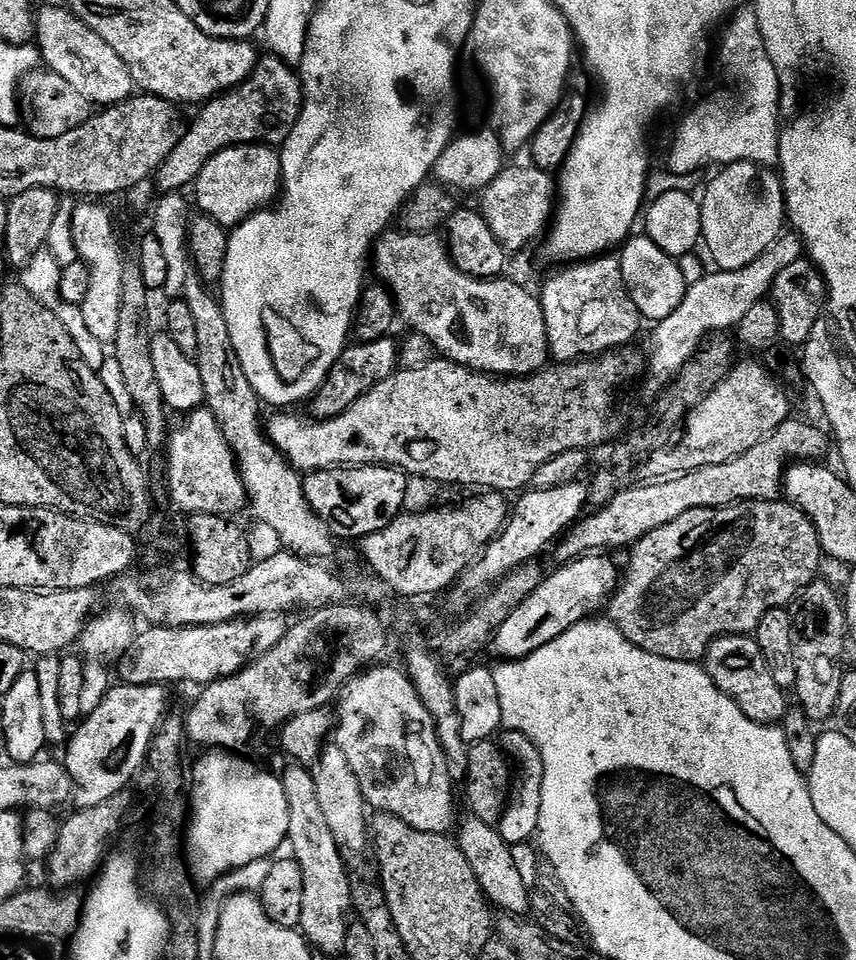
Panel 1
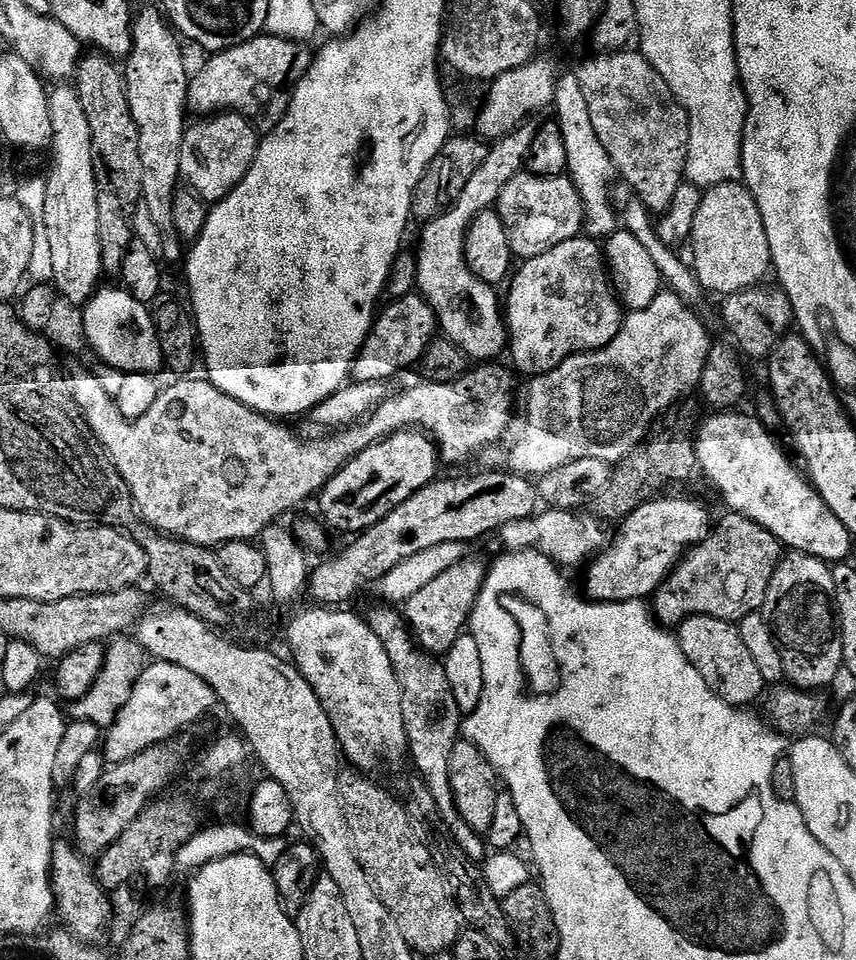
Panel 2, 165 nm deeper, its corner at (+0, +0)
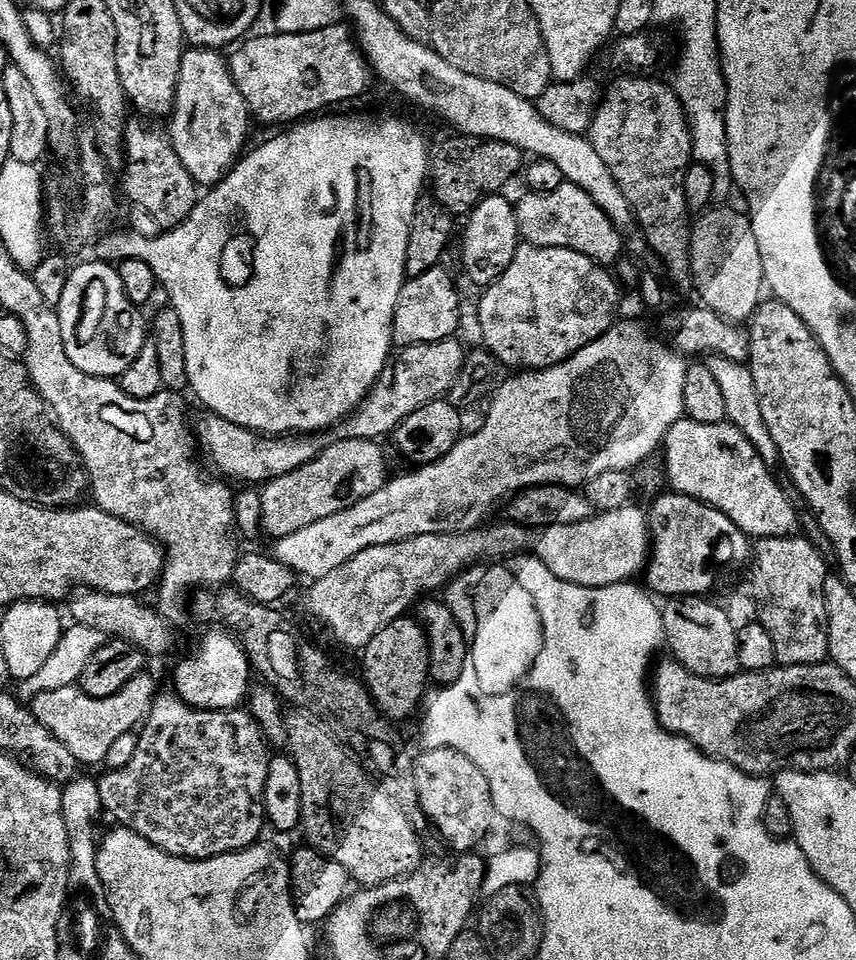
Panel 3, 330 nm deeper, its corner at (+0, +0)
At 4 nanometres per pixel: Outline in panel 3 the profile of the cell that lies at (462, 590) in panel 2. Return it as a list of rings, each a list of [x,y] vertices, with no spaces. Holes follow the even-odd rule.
[[[412,618],[390,622],[370,638],[370,642],[362,649],[362,656],[362,679],[383,715],[393,722],[401,722],[400,720],[406,719],[416,707],[416,711],[421,707],[426,696],[424,683],[429,683],[430,677],[428,635],[424,633],[424,628],[419,622]]]

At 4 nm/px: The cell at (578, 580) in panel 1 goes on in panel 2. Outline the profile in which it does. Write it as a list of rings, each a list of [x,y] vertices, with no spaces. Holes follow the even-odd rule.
[[[657,498],[648,500],[638,510],[627,513],[623,517],[624,525],[620,533],[611,537],[610,543],[604,551],[599,553],[587,565],[588,577],[584,580],[584,588],[587,599],[601,604],[617,604],[627,600],[644,600],[651,597],[656,589],[664,583],[669,572],[680,563],[683,555],[695,544],[700,544],[708,537],[710,523],[708,524],[708,512],[702,505],[694,500],[664,500]]]

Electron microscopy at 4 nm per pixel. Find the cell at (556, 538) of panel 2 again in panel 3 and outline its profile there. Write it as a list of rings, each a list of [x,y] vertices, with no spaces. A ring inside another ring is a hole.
[[[630,503],[625,508],[618,510],[610,510],[609,512],[596,512],[590,518],[586,518],[586,522],[573,522],[568,526],[550,526],[549,528],[535,529],[523,528],[520,524],[511,522],[503,522],[504,524],[492,524],[473,528],[470,532],[451,532],[450,534],[422,534],[418,538],[410,538],[402,542],[394,542],[386,546],[370,546],[370,550],[362,550],[362,554],[358,554],[354,558],[350,558],[350,562],[346,562],[342,566],[338,566],[338,570],[330,570],[330,574],[326,574],[321,580],[315,581],[311,585],[312,589],[308,592],[308,612],[316,620],[321,620],[328,627],[328,632],[340,644],[345,644],[348,648],[356,648],[362,650],[370,642],[370,638],[374,634],[378,634],[378,630],[382,630],[390,622],[401,619],[405,615],[404,612],[408,607],[411,609],[421,598],[427,597],[429,594],[436,594],[439,590],[447,589],[448,585],[456,579],[462,572],[468,571],[469,568],[481,562],[496,562],[501,558],[509,556],[518,556],[521,554],[531,554],[537,556],[542,563],[548,567],[555,576],[562,578],[566,582],[570,582],[574,586],[586,586],[587,588],[605,588],[606,586],[614,586],[615,584],[627,584],[637,579],[636,575],[643,573],[648,567],[648,558],[652,551],[652,529],[648,527],[649,513],[644,512],[640,508],[636,508],[635,503]]]

